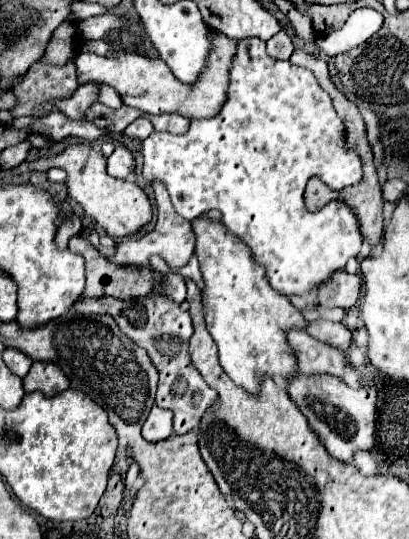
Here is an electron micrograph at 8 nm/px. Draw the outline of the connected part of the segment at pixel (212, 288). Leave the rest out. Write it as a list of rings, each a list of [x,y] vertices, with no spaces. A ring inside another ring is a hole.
[[[199,215],[191,219],[191,229],[195,233],[195,255],[205,283],[201,293],[205,323],[219,347],[223,371],[249,393],[257,393],[259,375],[279,375],[287,379],[291,373],[299,373],[299,369],[295,369],[295,357],[291,357],[291,349],[287,349],[285,331],[291,325],[303,329],[307,321],[301,311],[295,309],[285,295],[271,289],[265,269],[255,263],[247,245],[223,223]]]

